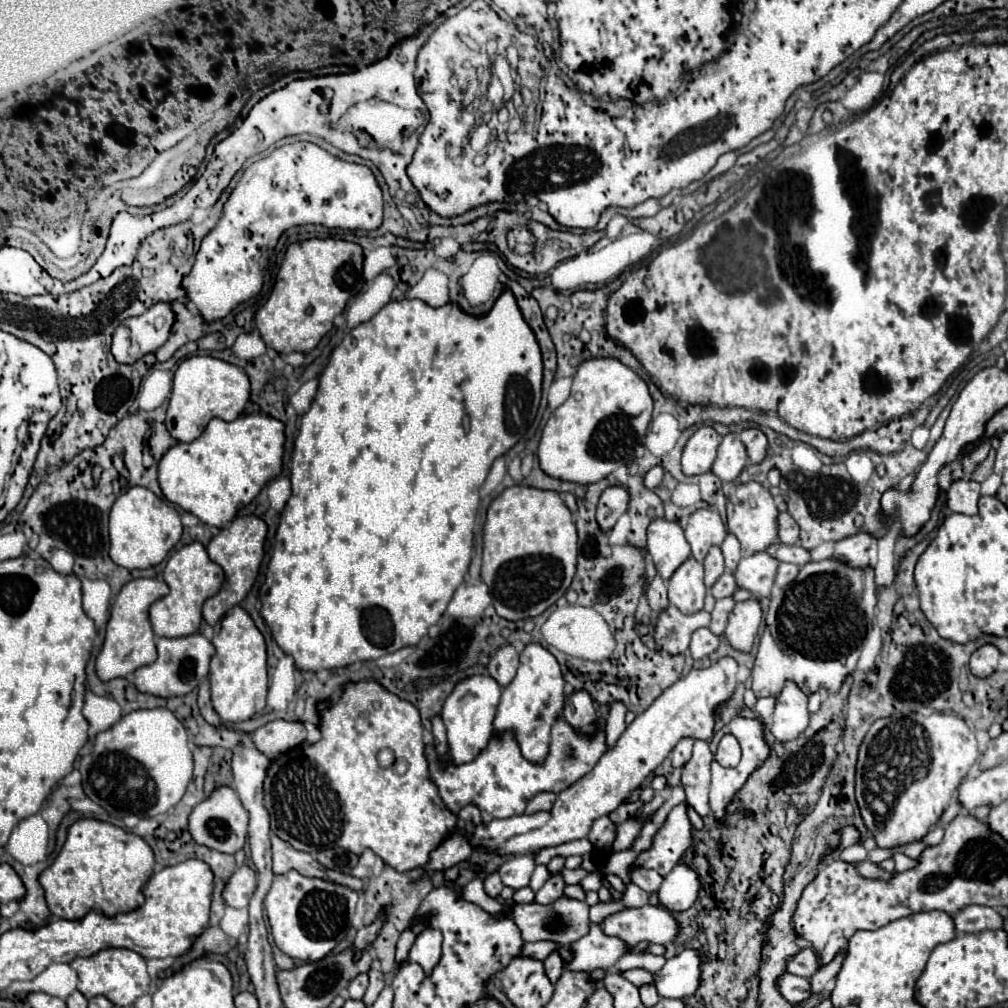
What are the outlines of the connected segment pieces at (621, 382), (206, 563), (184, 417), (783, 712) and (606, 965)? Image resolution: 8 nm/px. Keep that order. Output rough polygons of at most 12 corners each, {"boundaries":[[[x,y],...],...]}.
{"boundaries":[[[618,359],[584,361],[546,423],[542,471],[598,483],[632,465],[648,385]],[[202,543],[174,551],[170,593],[150,607],[158,637],[198,631],[224,583]],[[208,355],[174,371],[166,427],[192,443],[210,419],[234,421],[250,381]],[[788,681],[770,731],[784,743],[808,727],[808,697]],[[598,925],[568,947],[570,971],[612,969],[628,943]]]}

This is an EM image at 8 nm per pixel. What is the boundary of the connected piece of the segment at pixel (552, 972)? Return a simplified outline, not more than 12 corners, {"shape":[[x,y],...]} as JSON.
{"shape":[[552,953],[546,961],[546,975],[552,983],[562,973],[562,959]]}

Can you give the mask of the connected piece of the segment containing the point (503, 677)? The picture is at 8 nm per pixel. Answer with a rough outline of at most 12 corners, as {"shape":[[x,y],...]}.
{"shape":[[512,645],[500,647],[488,663],[488,673],[506,687],[518,669]]}

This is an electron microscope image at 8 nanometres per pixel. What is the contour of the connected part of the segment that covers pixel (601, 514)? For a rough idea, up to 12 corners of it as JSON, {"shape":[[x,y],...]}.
{"shape":[[608,487],[598,503],[596,521],[610,531],[628,509],[628,491]]}

